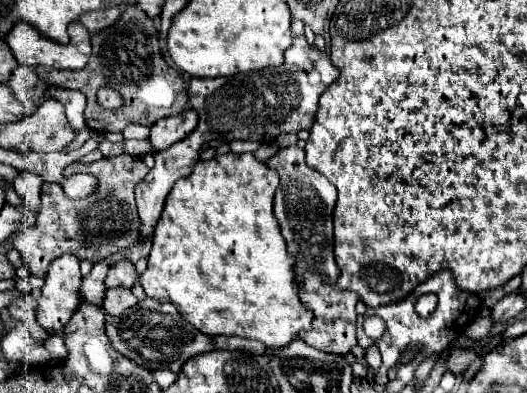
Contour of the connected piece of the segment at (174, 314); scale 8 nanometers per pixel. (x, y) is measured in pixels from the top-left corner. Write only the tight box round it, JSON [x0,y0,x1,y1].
[105,299,267,373]

